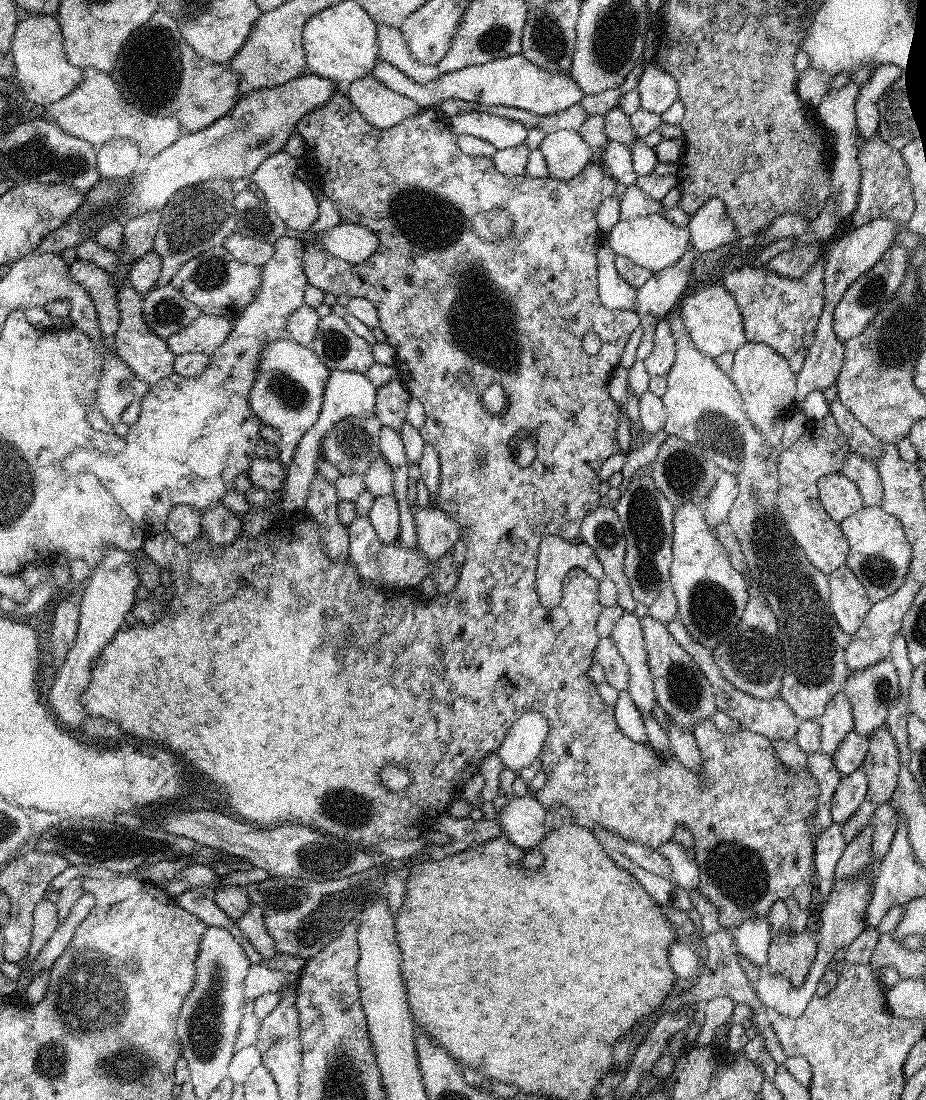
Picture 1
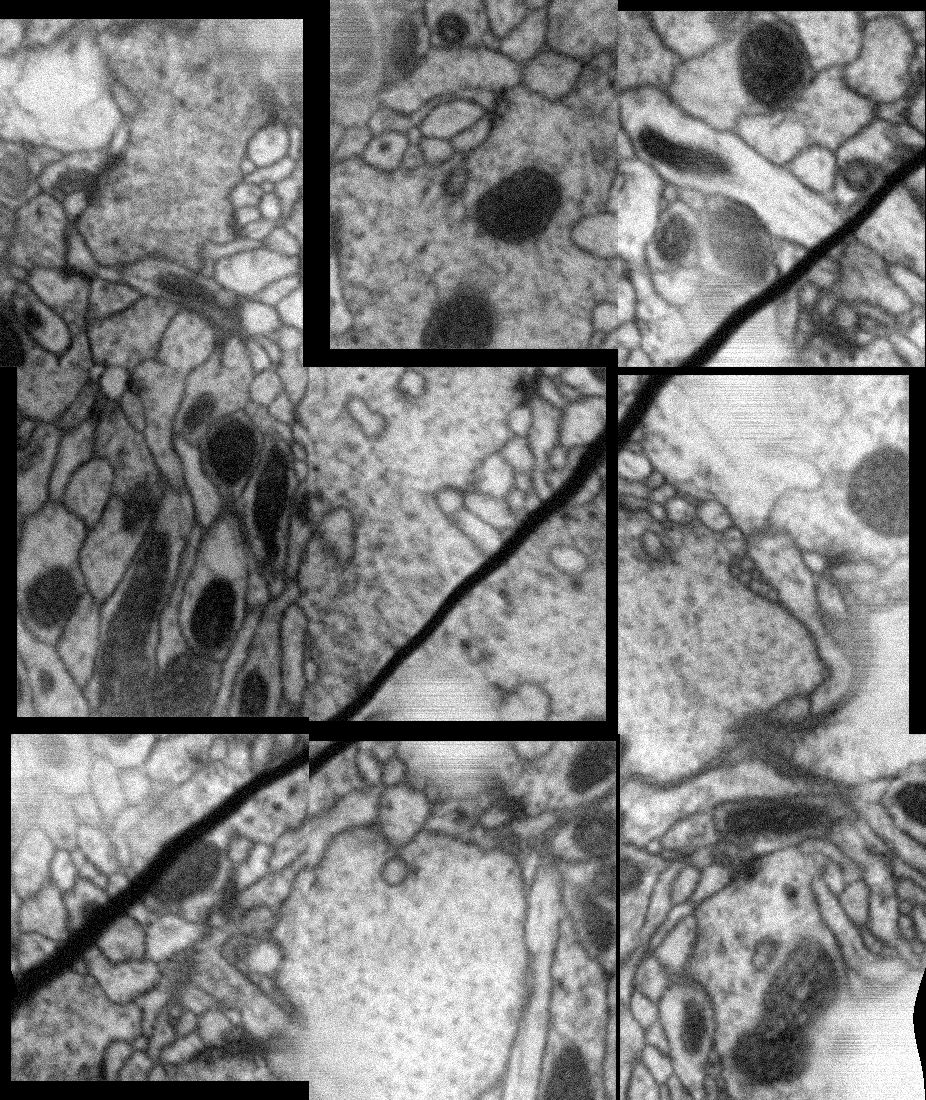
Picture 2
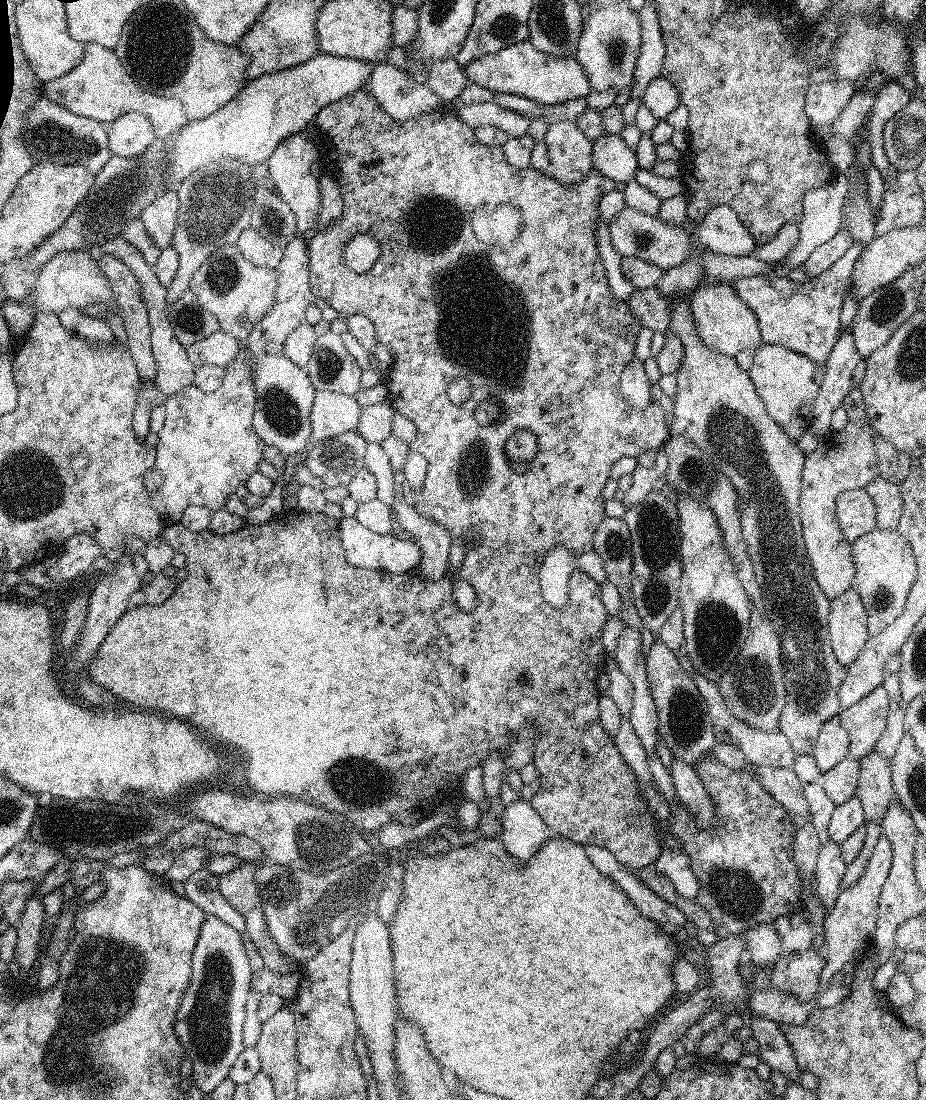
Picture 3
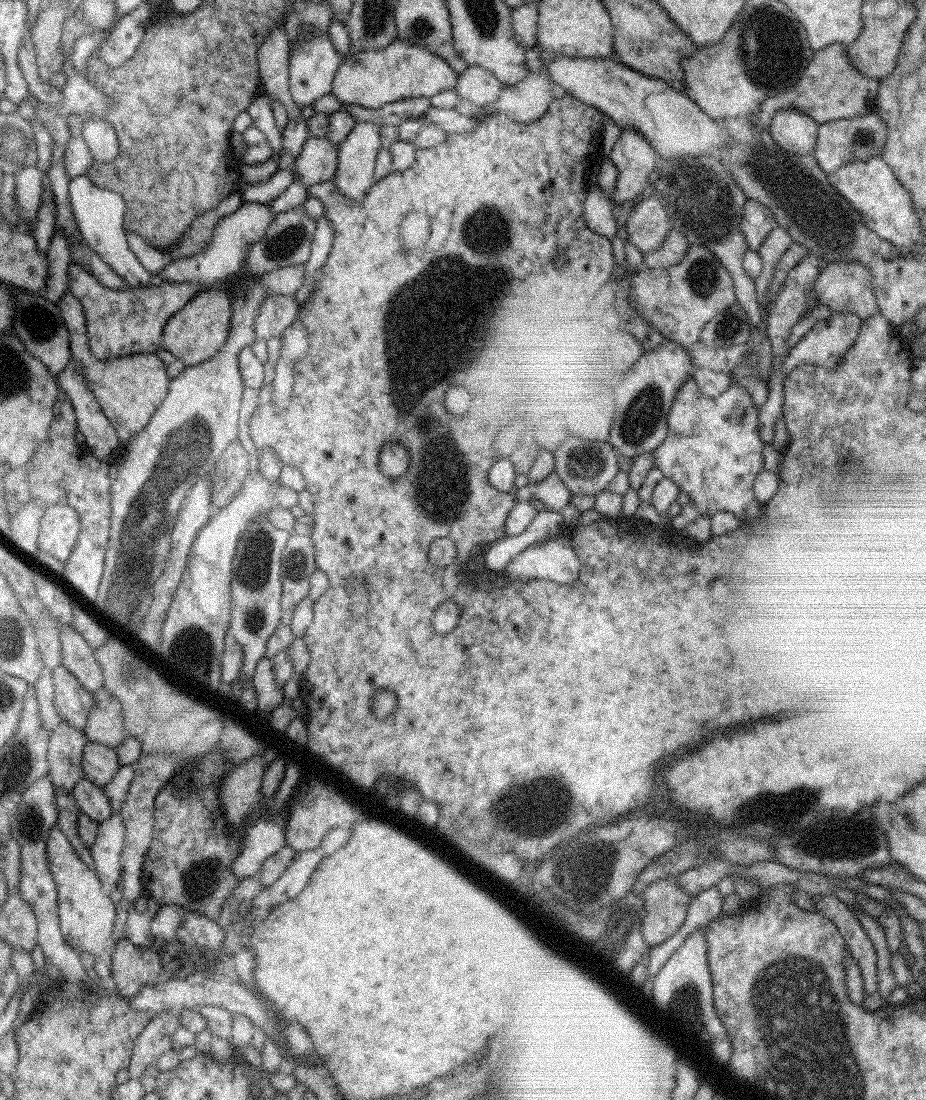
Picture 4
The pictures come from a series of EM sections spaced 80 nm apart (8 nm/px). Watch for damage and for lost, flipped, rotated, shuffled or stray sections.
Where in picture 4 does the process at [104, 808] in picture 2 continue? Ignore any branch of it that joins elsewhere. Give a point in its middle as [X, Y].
[105, 727]

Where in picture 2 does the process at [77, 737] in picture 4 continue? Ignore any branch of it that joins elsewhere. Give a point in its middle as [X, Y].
[56, 817]

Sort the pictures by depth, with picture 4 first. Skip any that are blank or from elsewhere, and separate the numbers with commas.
4, 3, 1, 2

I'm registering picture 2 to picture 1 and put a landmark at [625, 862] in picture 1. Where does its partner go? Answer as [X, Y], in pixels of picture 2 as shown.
[304, 858]

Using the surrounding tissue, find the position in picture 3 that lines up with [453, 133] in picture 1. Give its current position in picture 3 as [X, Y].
[466, 122]

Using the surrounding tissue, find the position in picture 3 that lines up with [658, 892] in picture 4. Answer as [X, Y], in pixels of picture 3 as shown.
[250, 869]

